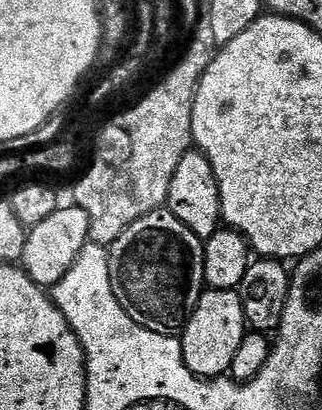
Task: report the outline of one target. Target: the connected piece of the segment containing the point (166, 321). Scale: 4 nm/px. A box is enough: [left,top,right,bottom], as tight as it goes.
[109,209,206,336]

